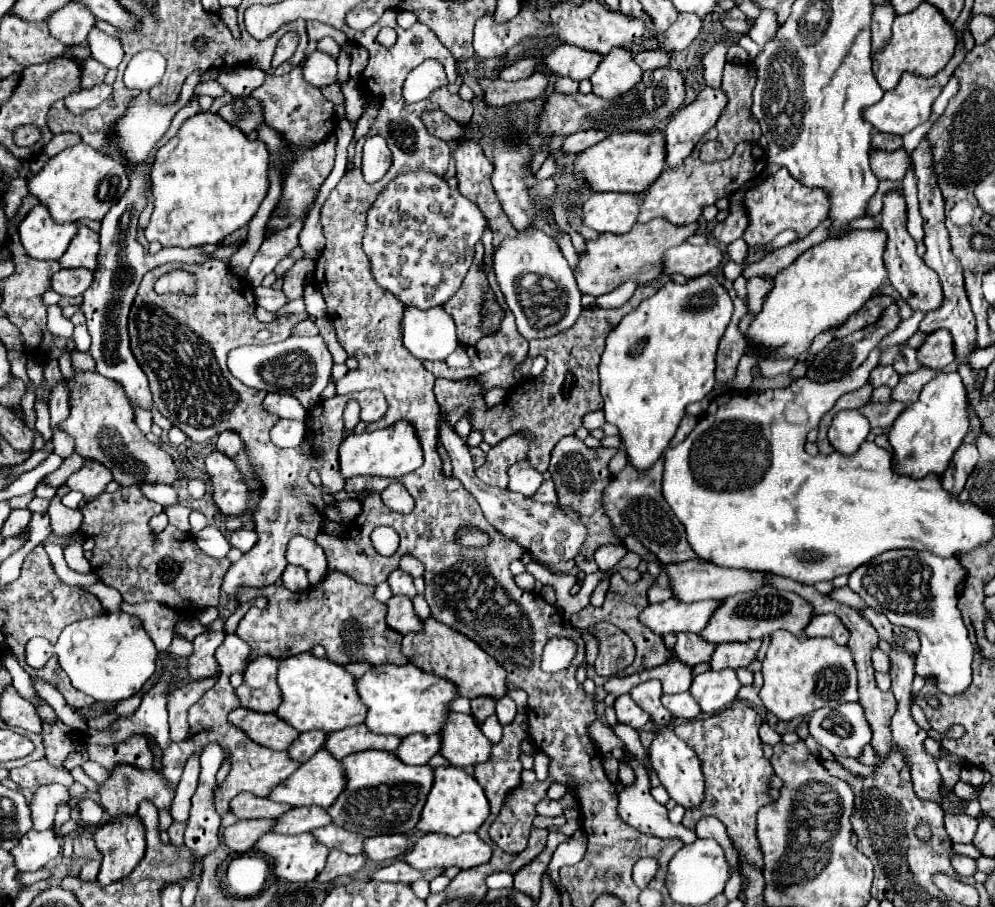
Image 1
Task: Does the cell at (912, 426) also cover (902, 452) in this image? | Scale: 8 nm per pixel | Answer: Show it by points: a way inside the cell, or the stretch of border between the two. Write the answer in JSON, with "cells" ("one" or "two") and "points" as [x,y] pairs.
{"cells":"one","points":[[902,439]]}

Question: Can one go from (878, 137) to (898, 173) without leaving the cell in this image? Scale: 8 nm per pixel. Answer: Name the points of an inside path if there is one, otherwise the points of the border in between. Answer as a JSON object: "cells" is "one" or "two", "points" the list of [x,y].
{"cells":"two","points":[[871,150],[893,152],[903,147]]}

